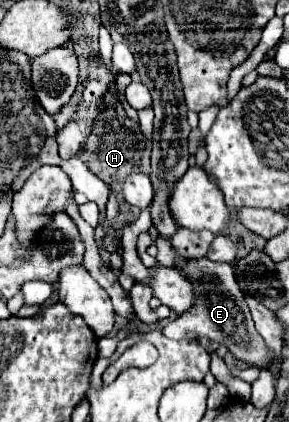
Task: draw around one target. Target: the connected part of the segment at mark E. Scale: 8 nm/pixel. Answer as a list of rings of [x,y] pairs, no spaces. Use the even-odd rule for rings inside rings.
[[[175,256],[175,266],[179,272],[185,272],[183,276],[191,282],[195,302],[173,324],[167,324],[163,328],[163,334],[167,338],[175,338],[175,340],[179,340],[183,336],[183,332],[193,334],[195,338],[209,336],[213,342],[229,346],[229,352],[233,352],[233,356],[239,362],[251,364],[257,368],[267,368],[267,364],[271,360],[271,352],[265,348],[263,338],[259,336],[259,332],[253,326],[253,318],[251,318],[249,306],[245,302],[245,296],[235,282],[233,266],[211,262],[209,258],[183,262],[181,256]]]

